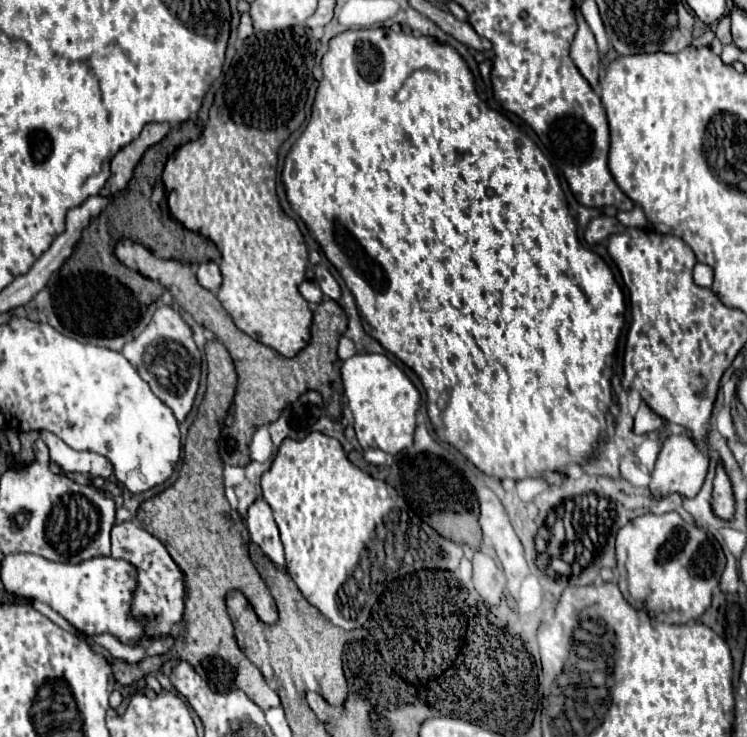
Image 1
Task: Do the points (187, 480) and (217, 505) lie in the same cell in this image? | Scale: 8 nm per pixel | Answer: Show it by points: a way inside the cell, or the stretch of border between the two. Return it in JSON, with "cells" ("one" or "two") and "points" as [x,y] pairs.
{"cells":"one","points":[[198,494]]}

